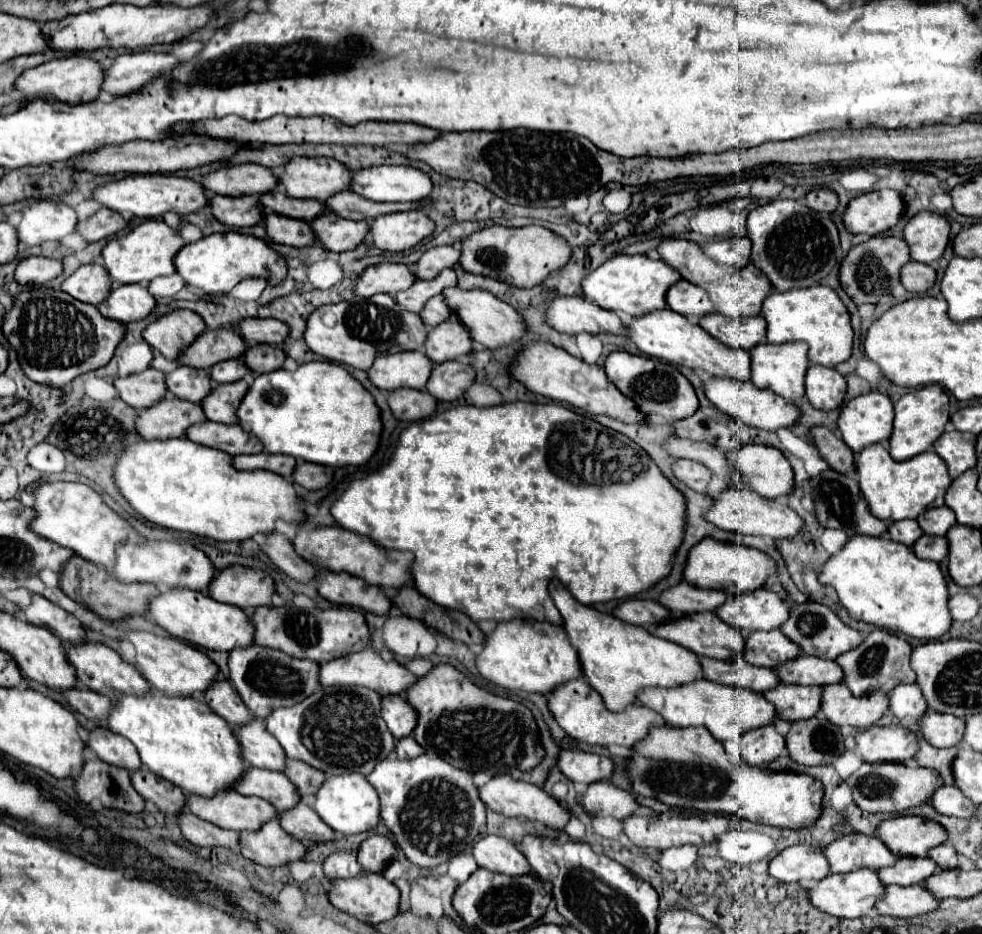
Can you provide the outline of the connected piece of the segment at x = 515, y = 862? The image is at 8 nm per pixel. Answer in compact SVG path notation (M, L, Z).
M498 835L482 837L474 845L472 855L480 867L486 867L490 871L500 871L508 875L530 873L530 865L526 857L518 851L518 847L512 841Z

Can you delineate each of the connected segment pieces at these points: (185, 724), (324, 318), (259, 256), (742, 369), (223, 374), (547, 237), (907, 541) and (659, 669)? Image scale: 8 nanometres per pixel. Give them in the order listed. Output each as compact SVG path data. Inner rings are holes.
M150 689L142 697L120 695L120 699L112 701L104 725L134 743L142 765L186 793L212 797L222 787L232 789L248 767L240 757L232 727L196 697L170 697L156 689Z
M378 293L368 299L352 297L350 301L318 307L306 321L304 341L316 355L328 361L368 369L378 355L422 349L426 333L428 329L420 321L420 315L400 309L390 295Z
M234 231L214 233L202 237L196 243L184 245L174 257L174 267L188 287L206 295L230 293L236 283L248 277L266 277L266 281L270 283L278 283L286 277L286 263L278 253L274 253L262 239L256 239L252 235L240 235Z
M660 309L644 313L636 319L632 319L628 325L628 339L648 357L684 365L690 369L704 369L712 377L734 377L740 381L748 381L750 371L750 355L740 349L732 349L728 345L722 345L714 337L710 337L700 325L688 323L684 315L672 311L672 309Z
M226 359L210 367L210 377L214 383L232 383L236 379L242 379L248 373L248 367L242 363L242 359Z
M492 225L482 231L472 233L462 241L462 257L460 265L468 273L500 279L504 283L516 285L516 287L534 287L542 283L550 273L560 269L570 257L570 247L562 237L548 231L540 225L528 225L528 227L502 227Z
M904 519L904 521L894 521L888 525L888 537L896 543L904 543L904 545L914 545L916 539L922 537L922 531L918 527L918 523L914 519Z
M552 579L548 587L556 609L562 615L562 627L578 651L582 677L600 693L606 709L622 711L626 705L636 701L636 693L642 687L676 687L702 679L698 655L688 649L650 635L644 627L624 623L608 613L600 613L594 607L578 603L558 579Z

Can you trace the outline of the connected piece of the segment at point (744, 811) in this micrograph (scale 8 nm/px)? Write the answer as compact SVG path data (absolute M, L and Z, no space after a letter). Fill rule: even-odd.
M670 725L650 727L648 735L636 745L632 745L632 755L628 757L626 771L632 783L632 791L636 795L658 799L670 807L692 807L702 813L734 813L752 823L788 827L788 829L808 827L820 817L820 807L822 807L820 781L802 773L752 767L742 757L740 757L740 763L732 761L732 757L722 747L722 743L714 739L706 727L686 727L686 729L678 729Z

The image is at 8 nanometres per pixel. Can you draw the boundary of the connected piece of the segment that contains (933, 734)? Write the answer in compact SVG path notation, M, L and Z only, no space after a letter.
M926 711L918 719L922 737L934 747L954 747L964 735L964 721L944 713Z

